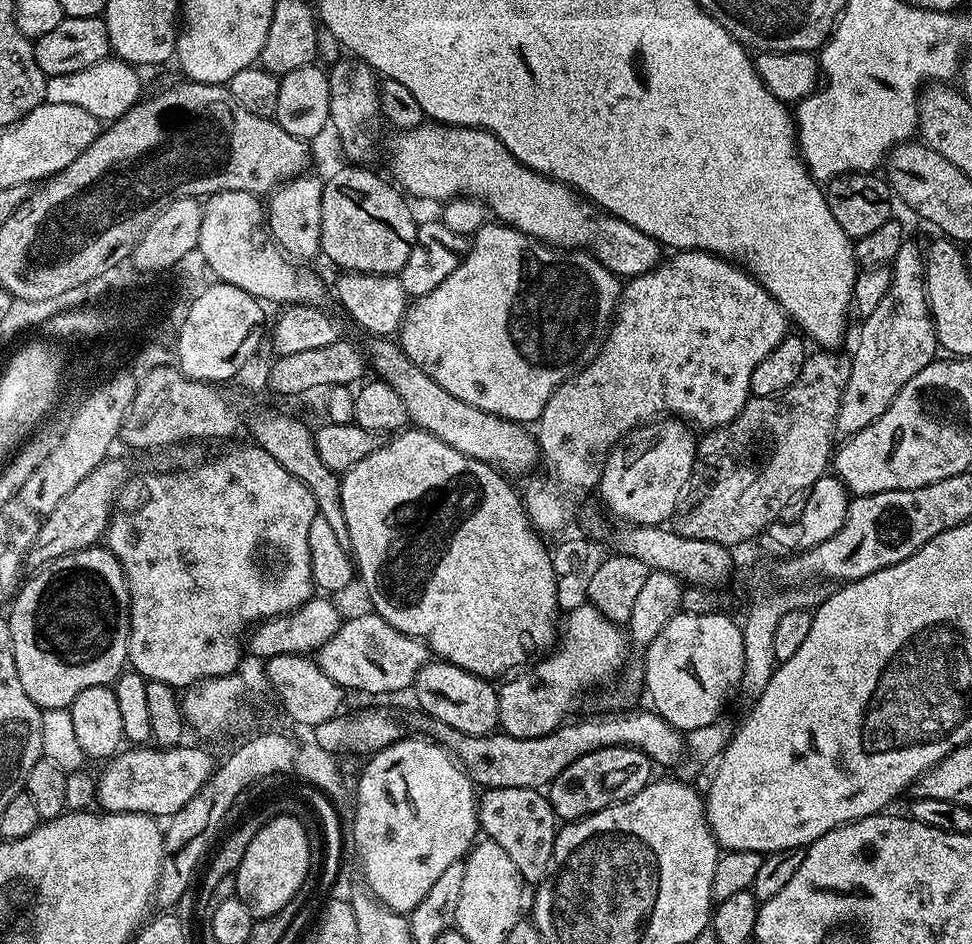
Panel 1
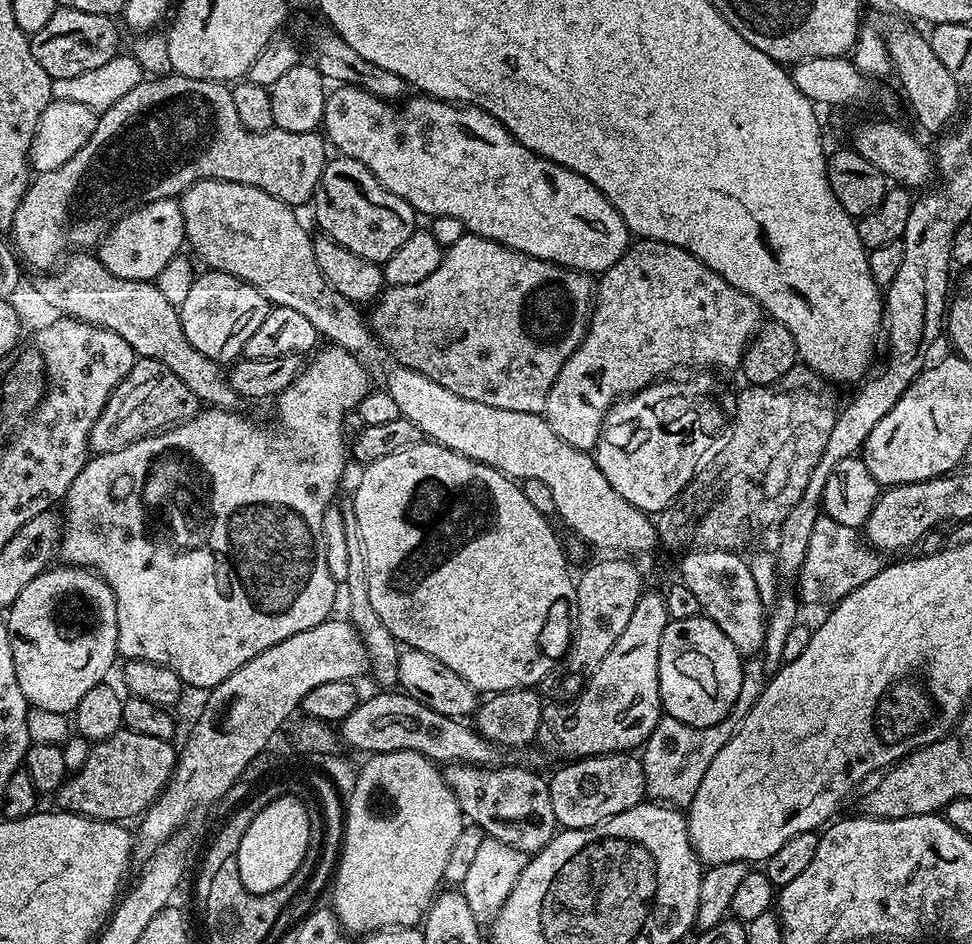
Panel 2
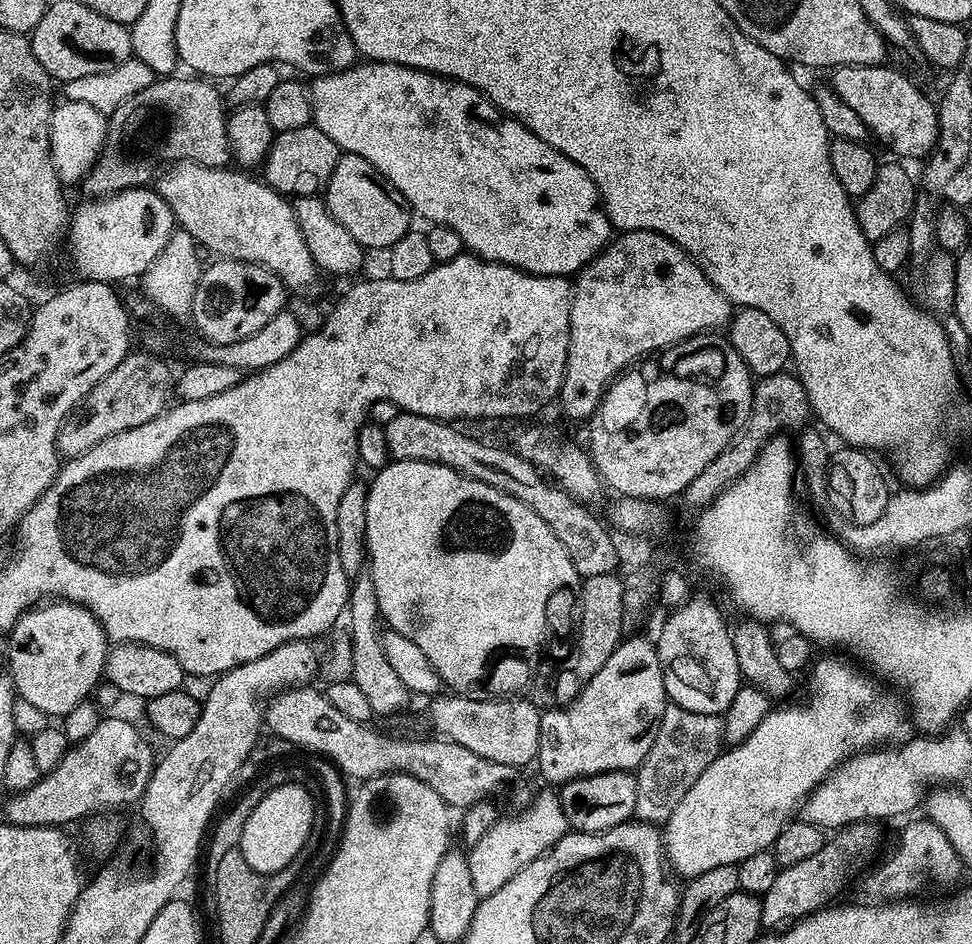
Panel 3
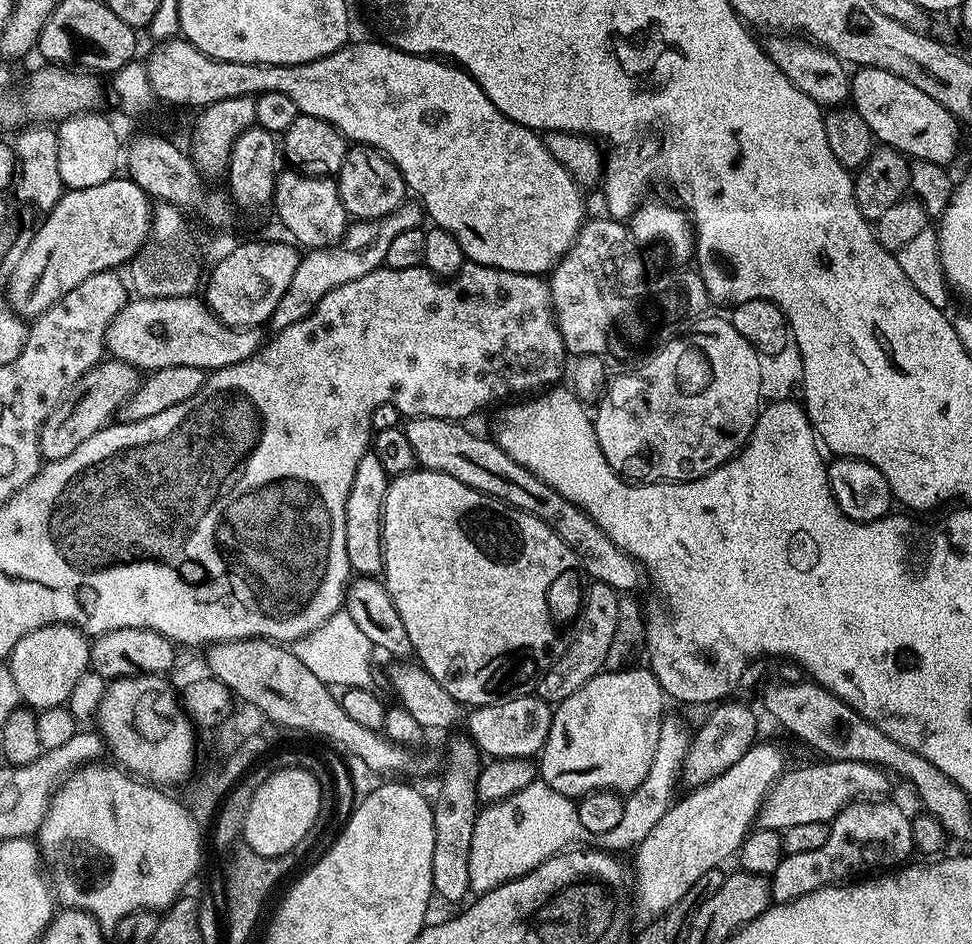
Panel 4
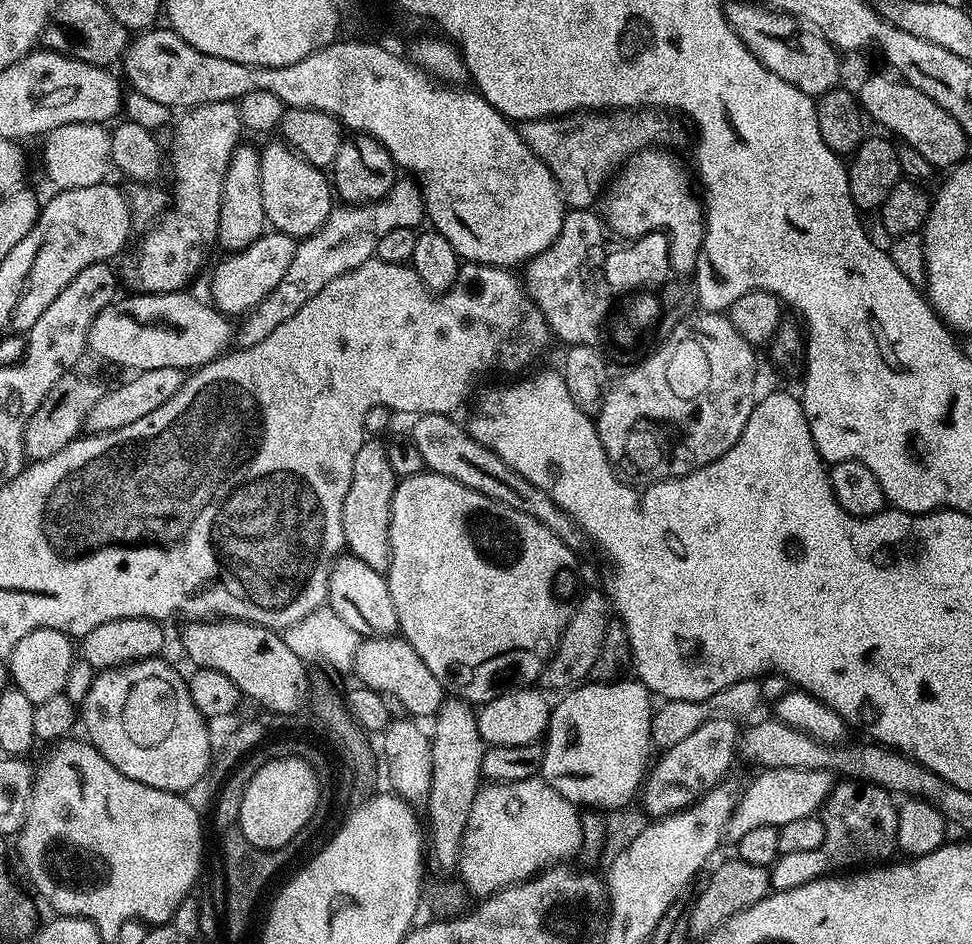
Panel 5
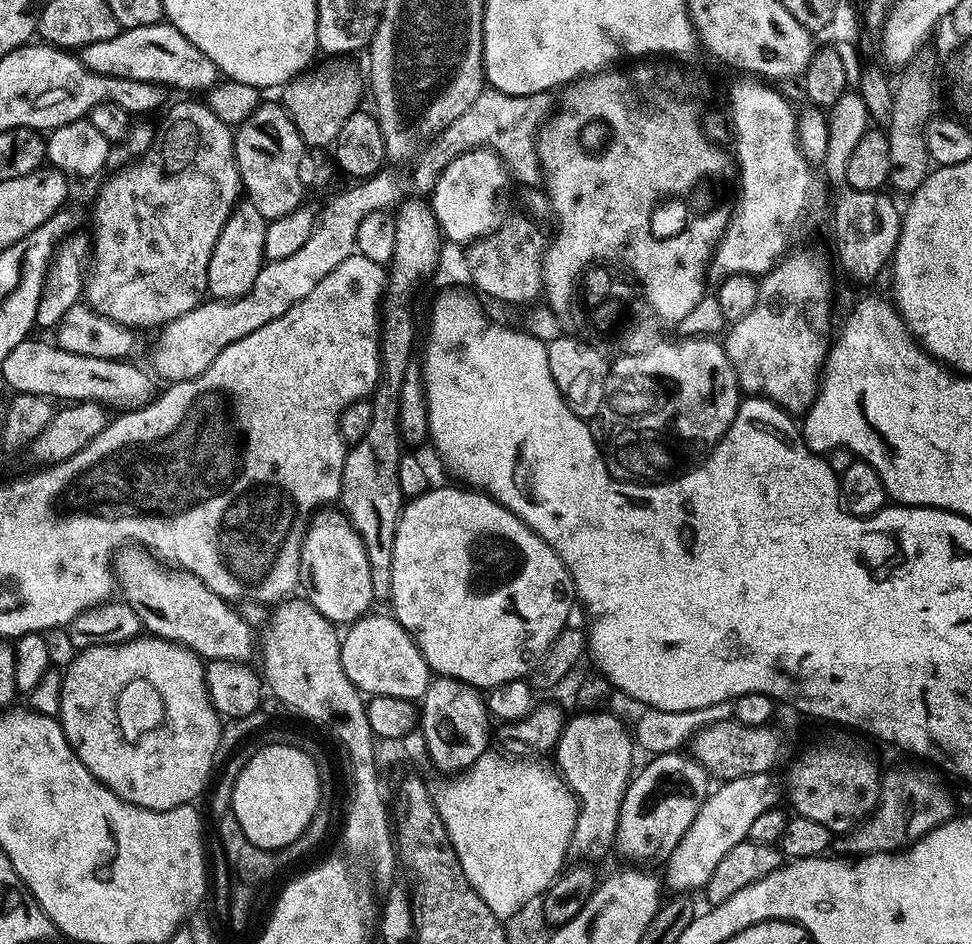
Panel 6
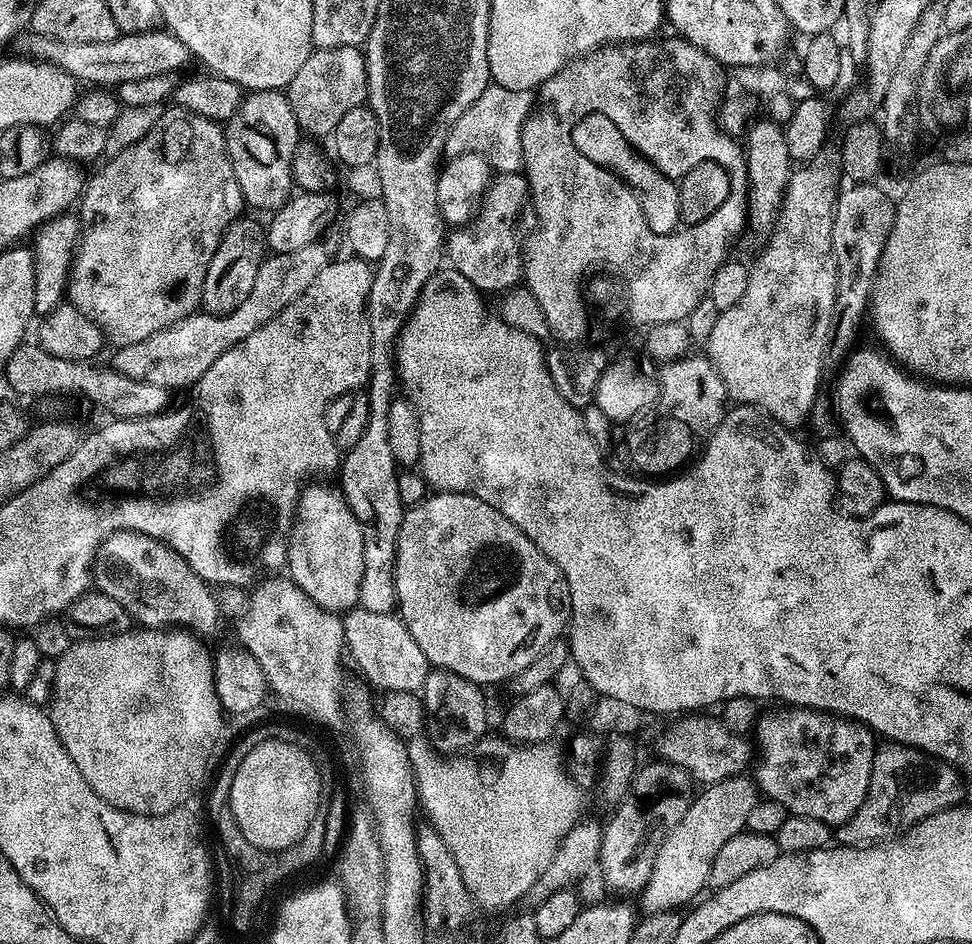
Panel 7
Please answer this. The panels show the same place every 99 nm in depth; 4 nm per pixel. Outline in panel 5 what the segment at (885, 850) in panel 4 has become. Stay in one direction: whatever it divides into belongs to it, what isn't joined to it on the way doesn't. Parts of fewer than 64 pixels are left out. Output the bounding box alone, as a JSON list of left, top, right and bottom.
[770,778,898,889]

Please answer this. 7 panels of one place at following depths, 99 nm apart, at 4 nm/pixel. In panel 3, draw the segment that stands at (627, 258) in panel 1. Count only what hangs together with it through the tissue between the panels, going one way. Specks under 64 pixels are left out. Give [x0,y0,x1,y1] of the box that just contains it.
[311,60,614,276]

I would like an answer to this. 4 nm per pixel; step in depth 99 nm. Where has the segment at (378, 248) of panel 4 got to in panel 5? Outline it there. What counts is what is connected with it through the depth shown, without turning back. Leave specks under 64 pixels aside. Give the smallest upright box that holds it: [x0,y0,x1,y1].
[239,179,426,348]

